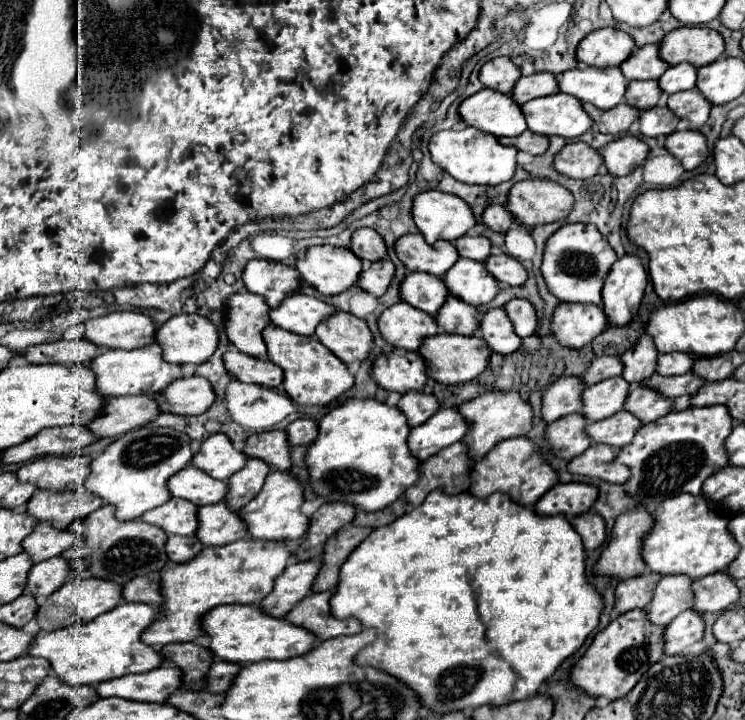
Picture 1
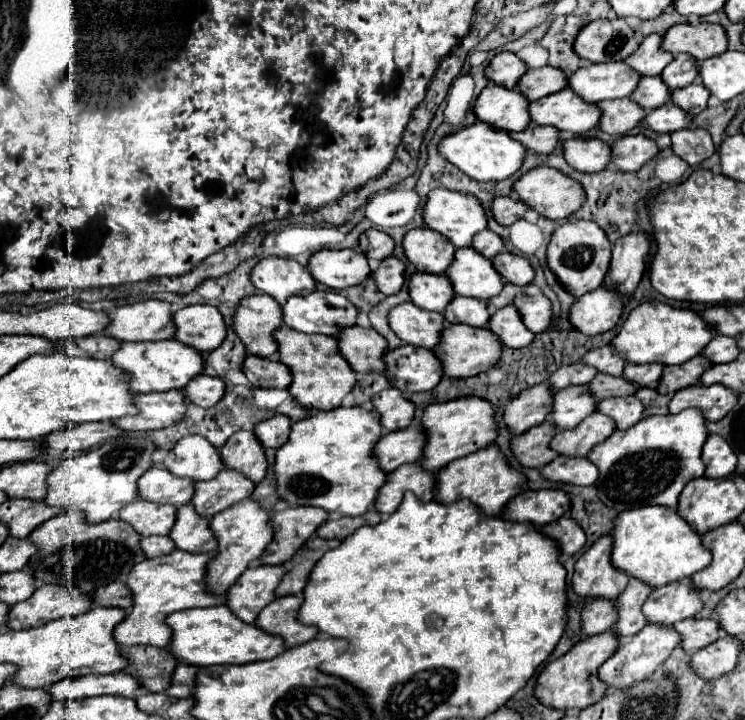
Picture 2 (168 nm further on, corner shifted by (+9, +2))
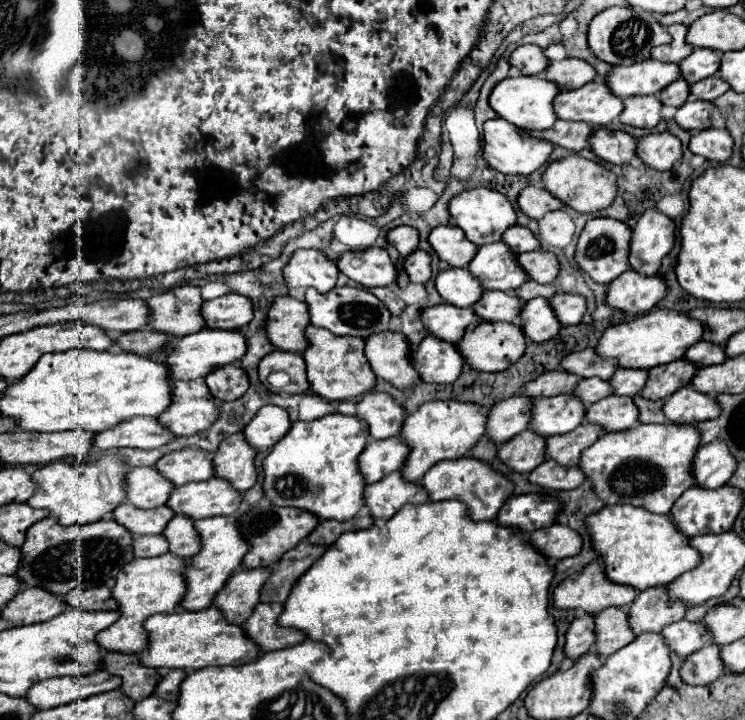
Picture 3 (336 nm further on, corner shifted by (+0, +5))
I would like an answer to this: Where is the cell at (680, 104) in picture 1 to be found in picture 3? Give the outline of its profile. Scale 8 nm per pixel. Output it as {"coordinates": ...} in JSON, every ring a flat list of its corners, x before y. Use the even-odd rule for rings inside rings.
{"coordinates":[[713,75,693,83,689,89,691,89,691,95,699,101,715,101,729,89,729,83,725,83,719,75]]}

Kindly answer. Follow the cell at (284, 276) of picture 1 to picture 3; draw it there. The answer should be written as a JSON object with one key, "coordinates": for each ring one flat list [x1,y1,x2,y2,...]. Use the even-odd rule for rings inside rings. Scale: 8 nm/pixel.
{"coordinates":[[297,249,283,267,283,279,289,291,313,287,319,293,327,293,335,287,337,275,337,267,317,249]]}

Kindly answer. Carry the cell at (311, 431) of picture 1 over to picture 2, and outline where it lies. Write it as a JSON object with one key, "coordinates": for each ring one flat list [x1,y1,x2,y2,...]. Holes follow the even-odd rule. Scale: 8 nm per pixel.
{"coordinates":[[276,414,268,420,262,420,254,426,254,434,258,438,258,442,264,446,264,448,280,448,286,440,288,440,288,434,290,434,290,418,288,416,282,416,282,414]]}

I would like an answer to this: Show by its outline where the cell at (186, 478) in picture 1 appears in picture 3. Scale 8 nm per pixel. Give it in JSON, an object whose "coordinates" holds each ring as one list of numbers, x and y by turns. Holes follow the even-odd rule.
{"coordinates":[[133,467,127,475,127,501,139,509,165,505,173,483,169,483,155,467]]}

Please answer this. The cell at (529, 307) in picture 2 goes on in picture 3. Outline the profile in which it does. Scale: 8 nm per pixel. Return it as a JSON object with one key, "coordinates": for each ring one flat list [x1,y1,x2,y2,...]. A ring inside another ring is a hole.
{"coordinates":[[559,291,549,299,549,303,561,325,577,325,585,315,585,299,581,295]]}

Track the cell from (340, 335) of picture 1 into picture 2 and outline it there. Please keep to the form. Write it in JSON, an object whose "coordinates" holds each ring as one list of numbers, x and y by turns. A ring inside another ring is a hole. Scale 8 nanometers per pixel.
{"coordinates":[[352,326,352,330,344,330,344,334,340,334,338,348,352,370,358,374,386,372,382,356,388,352,388,342,376,330]]}

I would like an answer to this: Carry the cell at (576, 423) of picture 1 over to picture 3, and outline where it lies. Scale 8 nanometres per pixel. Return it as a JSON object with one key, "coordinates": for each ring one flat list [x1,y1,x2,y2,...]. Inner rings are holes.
{"coordinates":[[529,429,515,435,511,441,499,447,499,459,517,473,529,473,541,461,545,461,545,439,533,435]]}

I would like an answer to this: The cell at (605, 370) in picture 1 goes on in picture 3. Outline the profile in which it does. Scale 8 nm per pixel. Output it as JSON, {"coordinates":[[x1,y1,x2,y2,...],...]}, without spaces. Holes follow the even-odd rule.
{"coordinates":[[547,371,541,377,537,377,535,381,527,383,521,393,527,397,553,397,553,395,561,395,561,393,573,393,573,387,577,387,577,383,581,381,579,375,567,373,567,371]]}

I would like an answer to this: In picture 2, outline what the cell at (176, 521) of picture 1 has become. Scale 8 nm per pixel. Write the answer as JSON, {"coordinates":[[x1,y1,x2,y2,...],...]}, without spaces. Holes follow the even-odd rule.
{"coordinates":[[136,500,124,506,118,518,128,522,140,536,168,534,172,520,176,520,176,508,172,504,152,504]]}

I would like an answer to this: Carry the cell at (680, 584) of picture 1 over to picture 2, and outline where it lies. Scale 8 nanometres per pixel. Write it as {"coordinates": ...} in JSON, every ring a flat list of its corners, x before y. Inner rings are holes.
{"coordinates":[[630,578,624,594,616,598,618,620,612,626,612,632,618,638,630,638,646,626,644,616,640,614,640,606,644,604,644,598,648,598,648,590,652,588,644,586,644,582,636,582,636,578]]}

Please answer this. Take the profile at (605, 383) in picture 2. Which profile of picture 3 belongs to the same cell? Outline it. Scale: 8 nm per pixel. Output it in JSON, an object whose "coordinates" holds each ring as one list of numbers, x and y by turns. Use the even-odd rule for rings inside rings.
{"coordinates":[[583,379,575,391,573,391,585,405,591,405,599,399,605,399,609,395,613,395,613,387,611,383,603,381,603,379]]}

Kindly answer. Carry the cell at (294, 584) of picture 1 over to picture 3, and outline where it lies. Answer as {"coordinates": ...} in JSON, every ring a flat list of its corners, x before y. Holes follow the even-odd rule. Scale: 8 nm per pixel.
{"coordinates":[[239,569,217,593,213,605,225,611,225,619,235,625,243,625,253,609,259,605,261,587,269,579,271,569]]}

